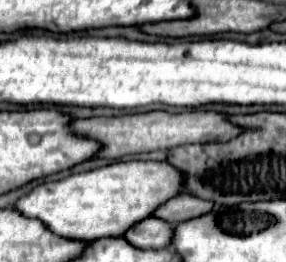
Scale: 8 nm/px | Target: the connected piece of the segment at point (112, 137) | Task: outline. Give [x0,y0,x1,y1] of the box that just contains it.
[72,111,242,159]

